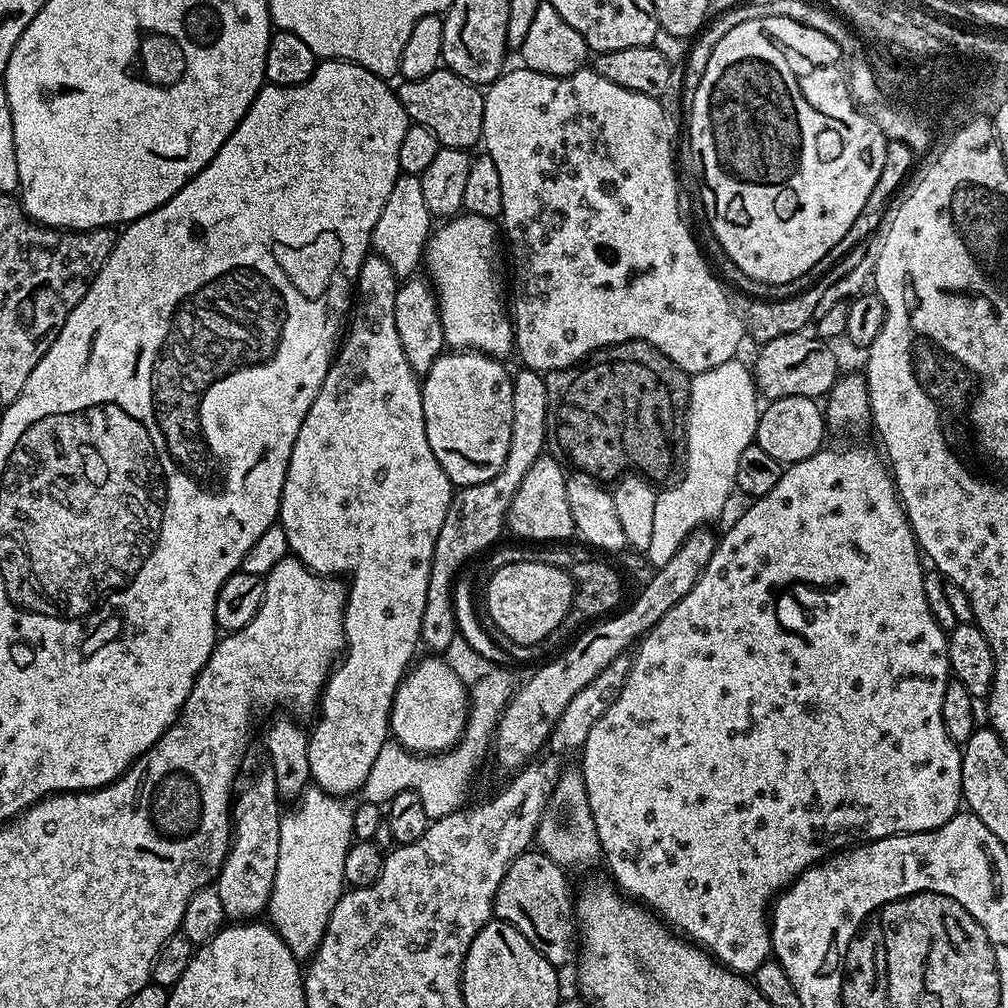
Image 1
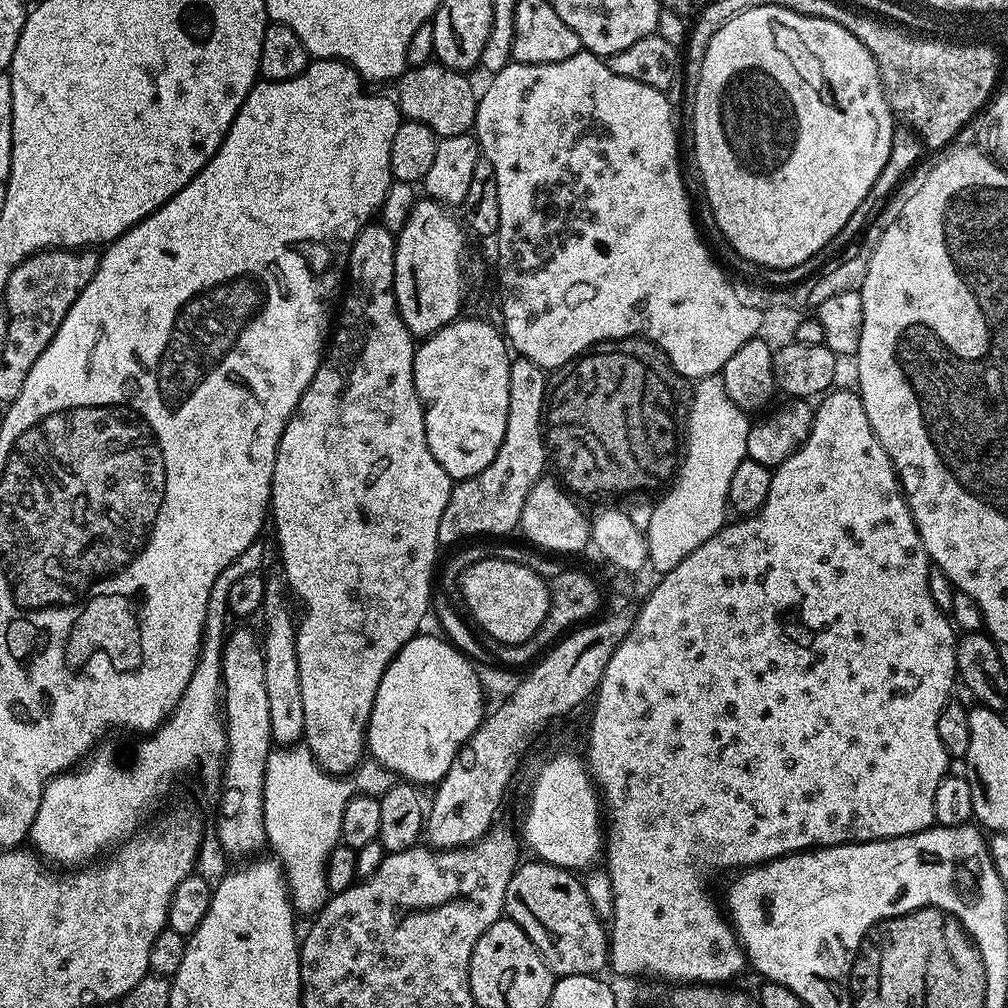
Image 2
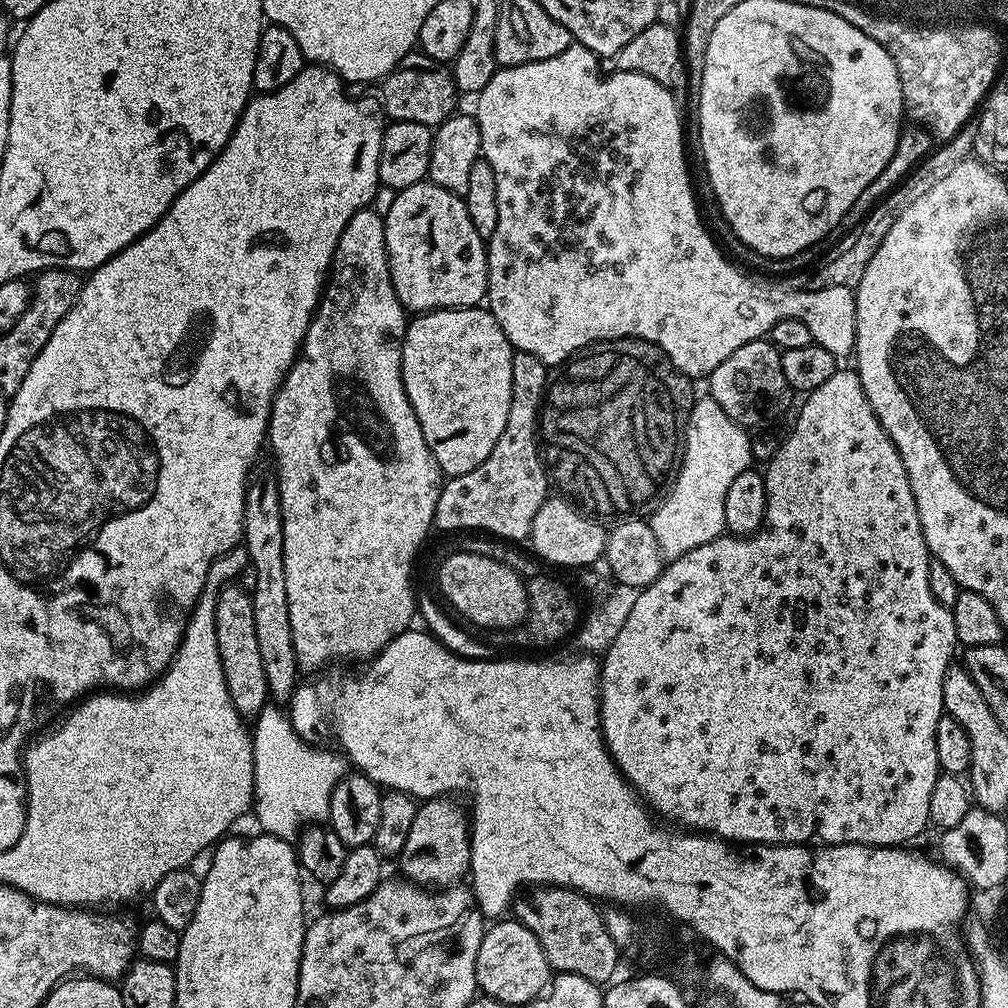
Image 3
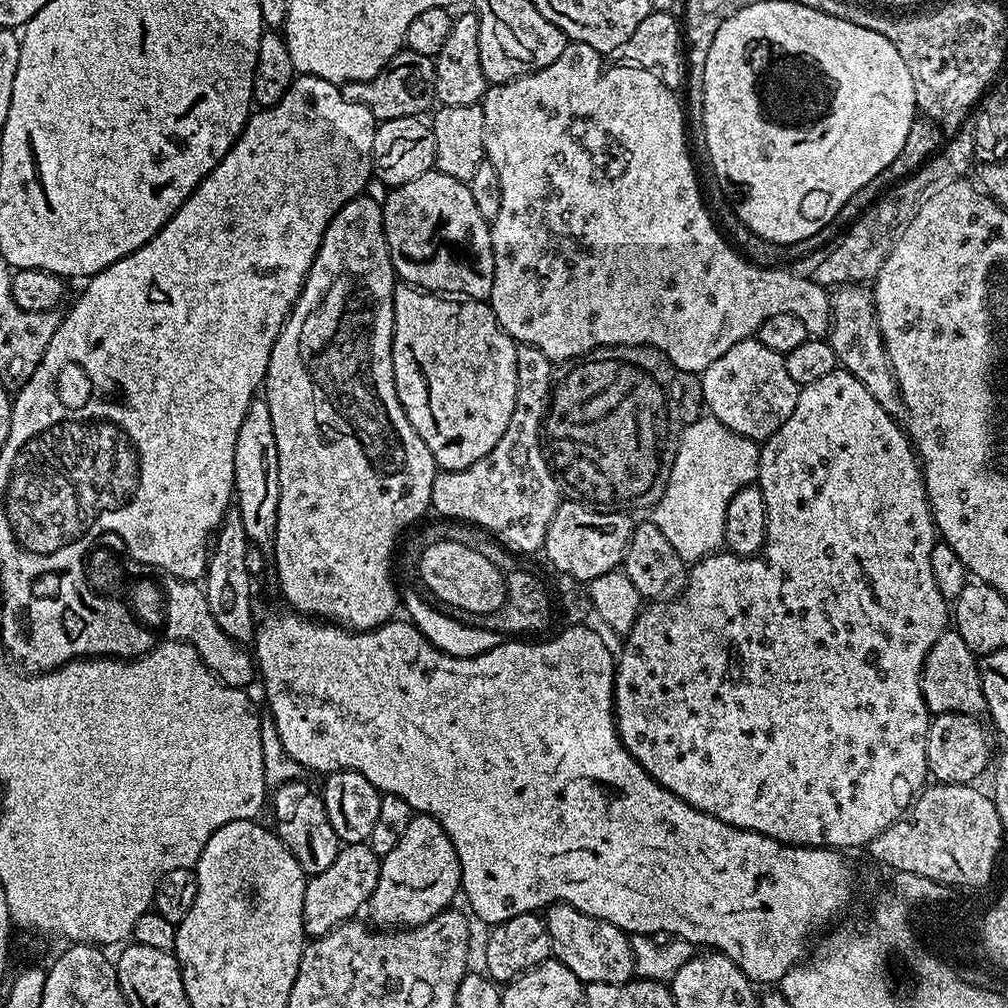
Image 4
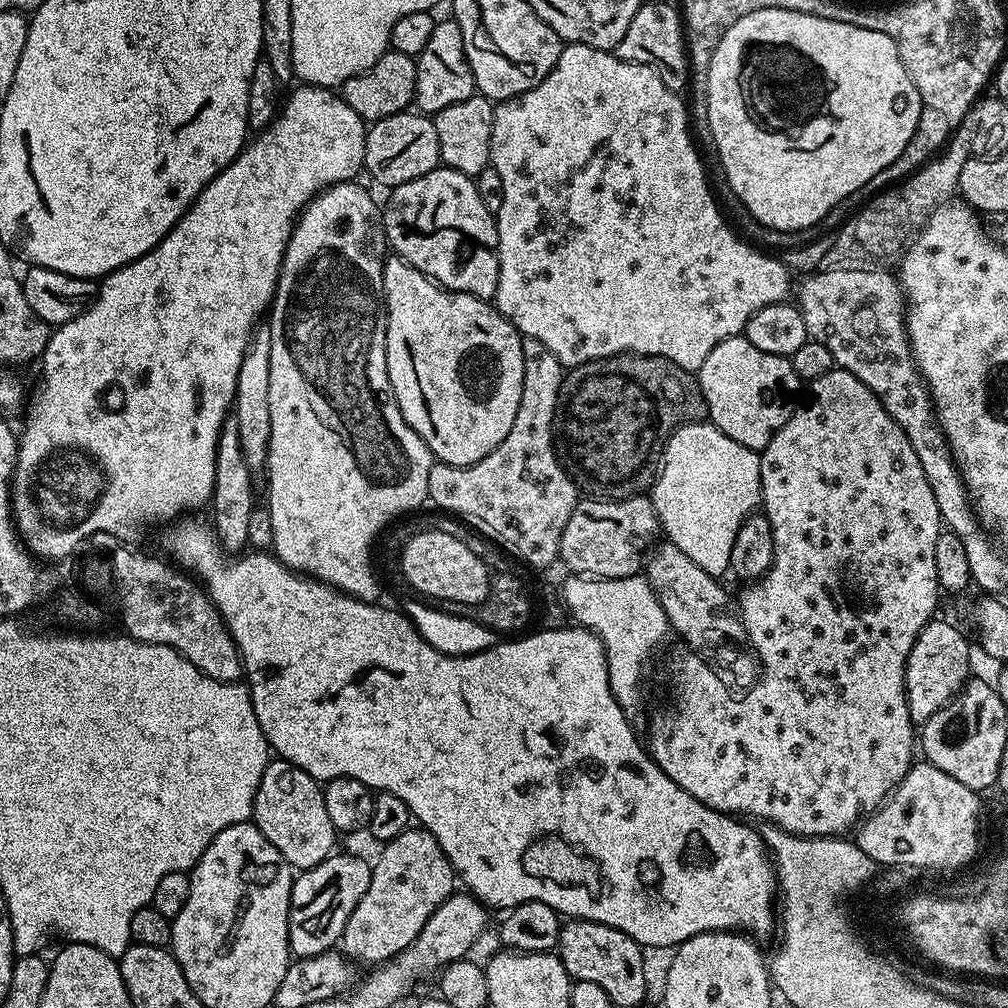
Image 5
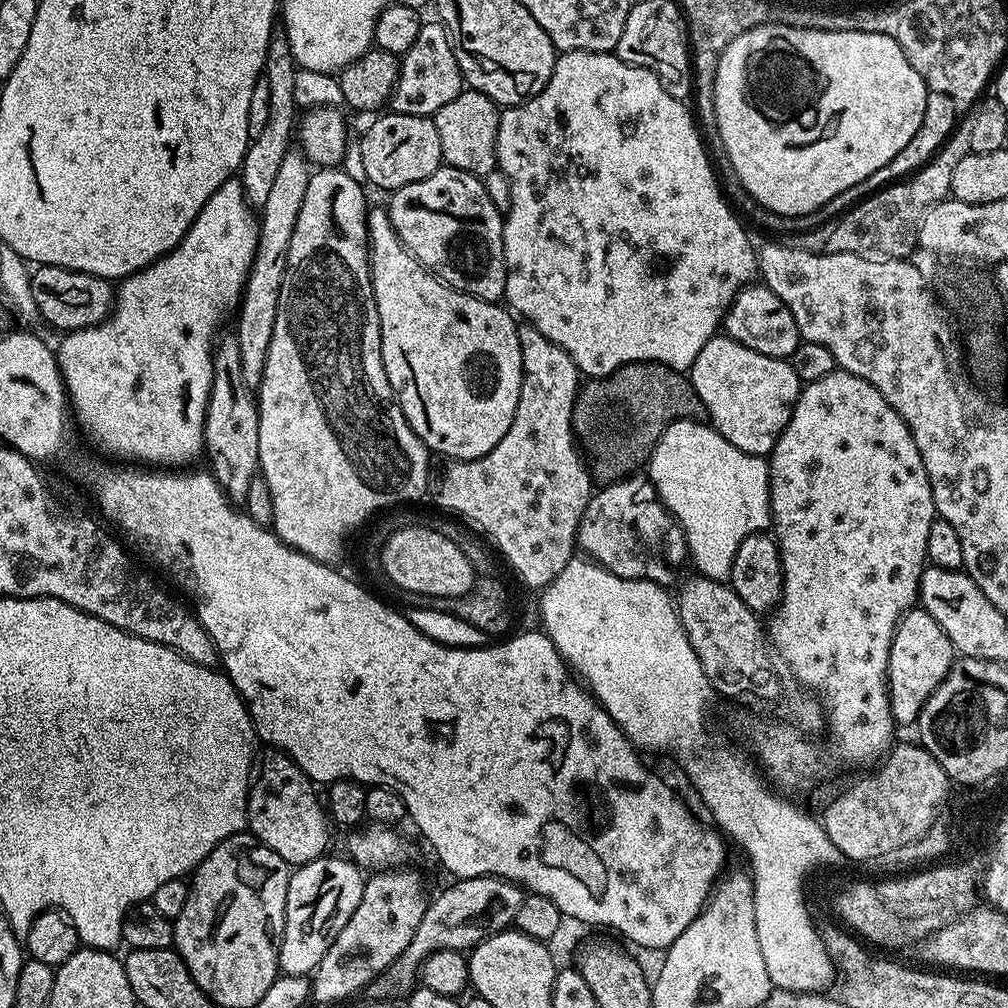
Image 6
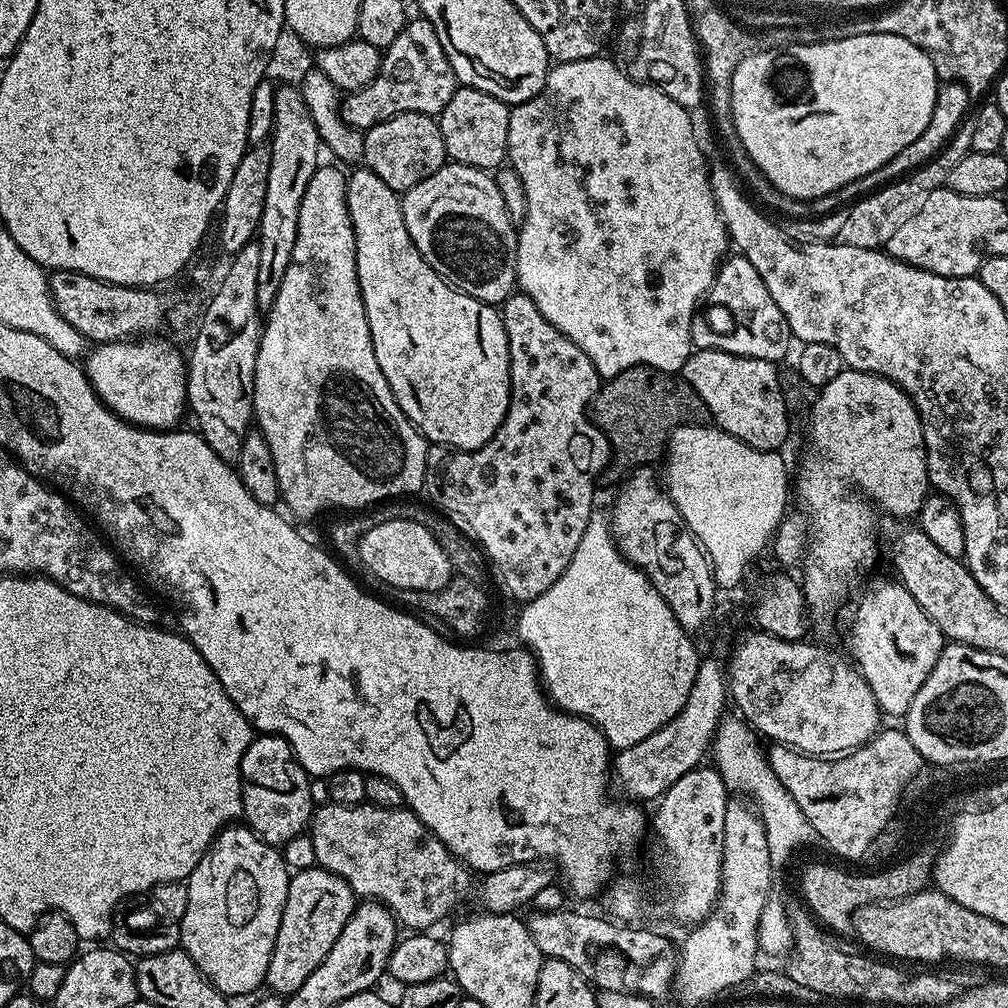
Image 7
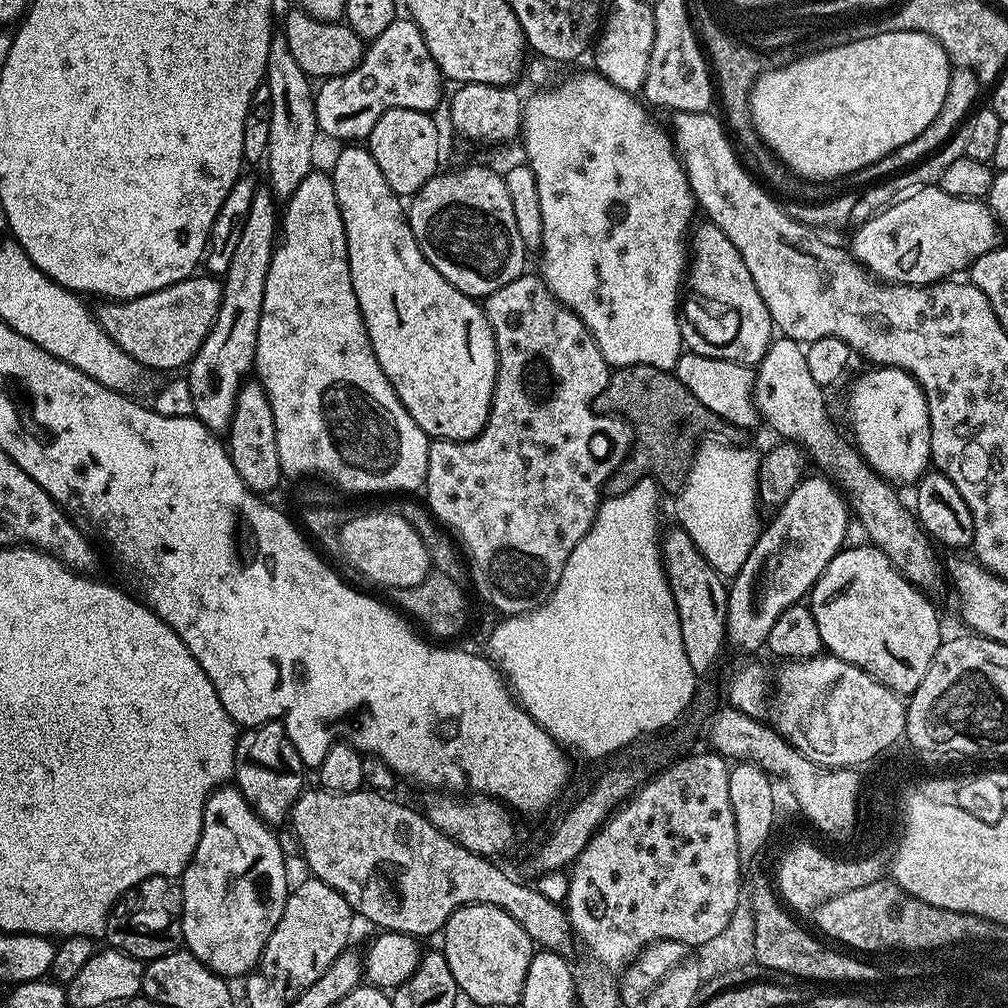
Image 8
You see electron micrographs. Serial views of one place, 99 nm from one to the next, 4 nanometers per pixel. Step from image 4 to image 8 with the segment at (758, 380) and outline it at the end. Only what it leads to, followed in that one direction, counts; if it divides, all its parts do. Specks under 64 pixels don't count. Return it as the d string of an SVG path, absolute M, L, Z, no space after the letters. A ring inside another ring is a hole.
M686 352L680 356L674 371L682 384L727 425L750 428L759 423L759 412L752 397L755 371L749 365L734 363L732 360L711 359L699 352Z

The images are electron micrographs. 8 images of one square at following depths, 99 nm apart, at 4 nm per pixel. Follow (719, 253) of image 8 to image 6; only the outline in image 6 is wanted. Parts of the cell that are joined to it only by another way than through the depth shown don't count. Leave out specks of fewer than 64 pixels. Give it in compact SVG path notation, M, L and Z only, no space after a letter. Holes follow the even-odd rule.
M763 282L749 284L732 299L732 305L724 314L722 328L726 335L742 346L778 359L791 358L802 342L800 331L794 322L794 314L786 310L786 302L782 302L782 298L778 298L778 294L774 294Z

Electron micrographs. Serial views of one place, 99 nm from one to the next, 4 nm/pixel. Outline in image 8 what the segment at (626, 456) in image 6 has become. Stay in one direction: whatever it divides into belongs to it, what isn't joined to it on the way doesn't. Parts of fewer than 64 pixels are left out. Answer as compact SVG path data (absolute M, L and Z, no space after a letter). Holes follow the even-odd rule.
M649 364L615 369L602 394L598 394L594 407L597 413L623 418L634 433L627 460L612 473L606 485L607 491L614 496L630 490L630 486L645 478L655 480L665 493L679 493L688 477L694 449L701 439L699 436L703 432L720 432L726 428L724 421L682 384L675 371Z

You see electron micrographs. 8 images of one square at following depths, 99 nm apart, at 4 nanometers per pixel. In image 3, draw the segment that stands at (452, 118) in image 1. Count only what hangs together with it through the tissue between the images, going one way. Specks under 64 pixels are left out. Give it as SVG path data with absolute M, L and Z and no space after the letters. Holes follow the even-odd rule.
M410 54L402 58L400 65L384 77L382 87L384 87L384 96L382 95L384 115L392 122L409 120L435 129L437 124L449 120L457 111L458 89L453 73L441 61L432 60L423 54Z

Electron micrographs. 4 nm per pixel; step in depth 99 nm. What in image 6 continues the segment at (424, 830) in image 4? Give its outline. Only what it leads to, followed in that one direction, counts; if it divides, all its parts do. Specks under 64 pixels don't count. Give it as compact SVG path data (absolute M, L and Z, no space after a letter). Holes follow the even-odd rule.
M397 866L387 870L376 870L365 879L362 890L362 902L358 902L358 910L350 914L350 922L342 926L338 938L326 950L322 962L310 976L310 996L313 1001L320 1004L334 1004L344 1000L355 992L363 993L372 981L385 975L390 965L394 963L410 946L410 938L414 938L414 930L418 930L418 922L422 922L422 914L426 914L430 903L429 893L424 893L424 884L416 872L411 872L411 867Z

